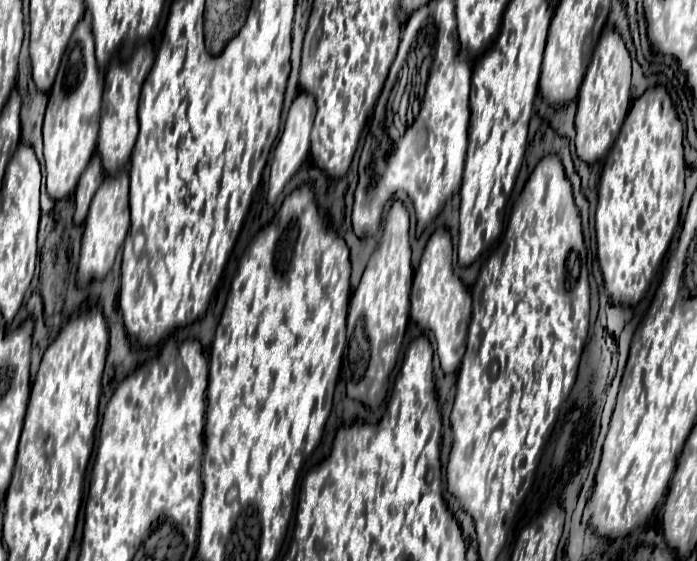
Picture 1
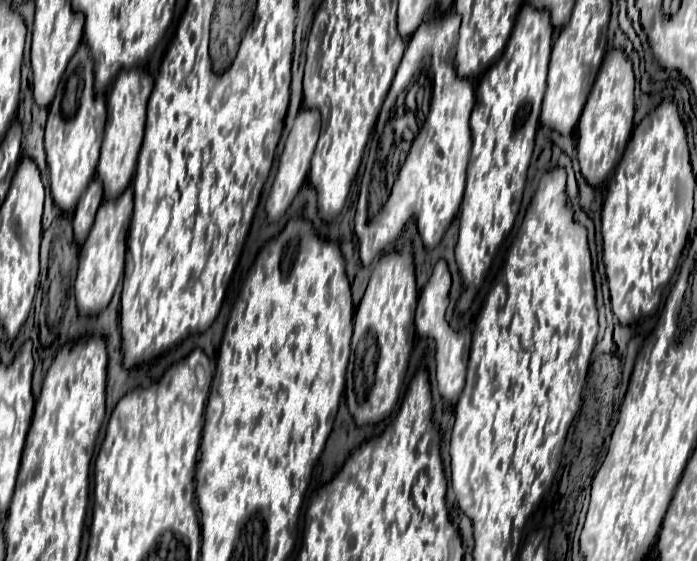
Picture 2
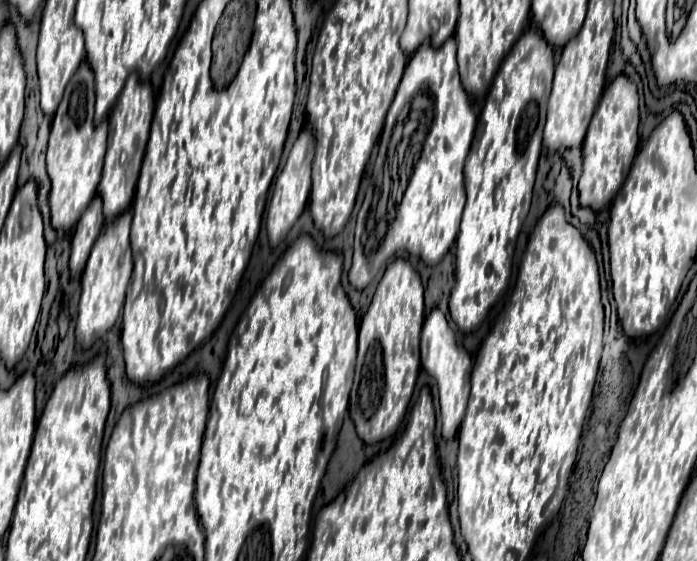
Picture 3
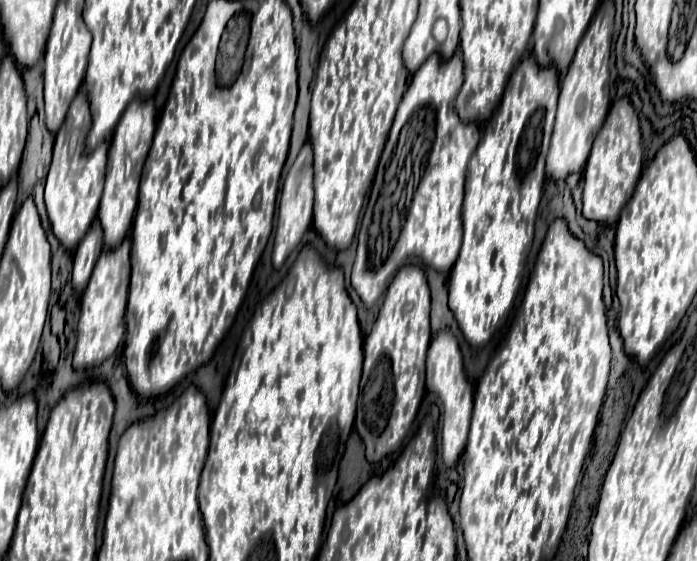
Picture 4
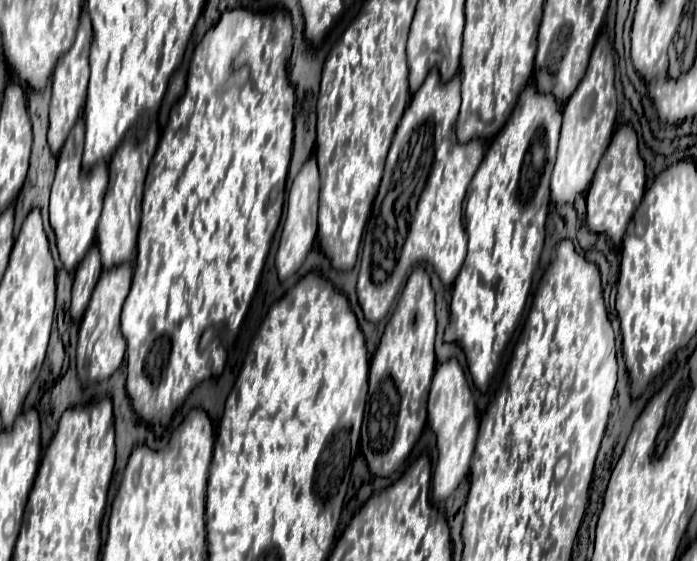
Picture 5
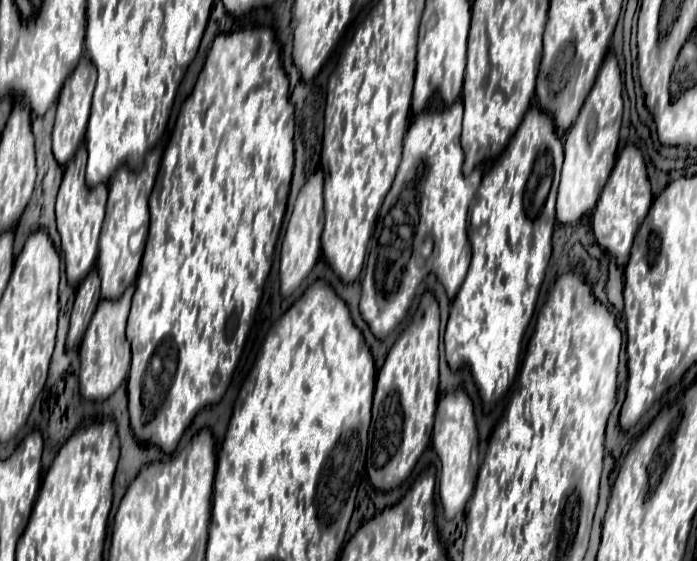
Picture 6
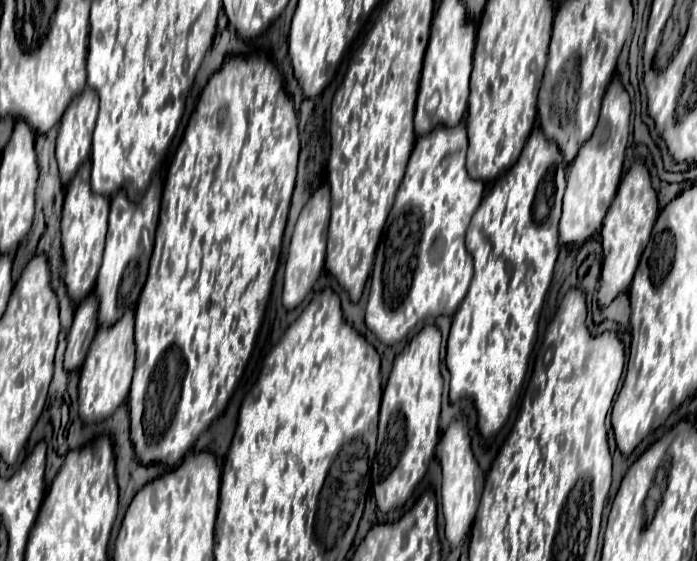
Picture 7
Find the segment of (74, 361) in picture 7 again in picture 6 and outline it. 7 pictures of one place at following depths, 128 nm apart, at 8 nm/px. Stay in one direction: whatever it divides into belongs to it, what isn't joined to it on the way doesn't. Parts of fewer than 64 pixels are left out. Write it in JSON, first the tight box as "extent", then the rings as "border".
{"extent":[66,270,100,350],"border":[[[92,270],[76,290],[76,302],[74,302],[74,310],[72,310],[72,318],[70,318],[66,350],[80,346],[84,332],[96,312],[98,302],[100,302],[100,276],[96,270]]]}

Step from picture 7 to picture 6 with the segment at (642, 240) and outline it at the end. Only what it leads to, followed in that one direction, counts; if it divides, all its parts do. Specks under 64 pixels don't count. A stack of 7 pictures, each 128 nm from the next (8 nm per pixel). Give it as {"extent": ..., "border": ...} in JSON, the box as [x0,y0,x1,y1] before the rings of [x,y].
{"extent":[592,146,654,268],"border":[[[626,146],[618,154],[618,160],[616,160],[616,166],[610,174],[610,180],[606,182],[602,196],[596,204],[596,210],[592,214],[592,230],[596,234],[598,244],[616,258],[616,264],[620,268],[624,268],[628,258],[630,258],[634,236],[636,236],[640,224],[644,222],[644,216],[648,214],[652,200],[654,200],[654,196],[650,190],[648,176],[646,176],[644,158],[636,146]]]}

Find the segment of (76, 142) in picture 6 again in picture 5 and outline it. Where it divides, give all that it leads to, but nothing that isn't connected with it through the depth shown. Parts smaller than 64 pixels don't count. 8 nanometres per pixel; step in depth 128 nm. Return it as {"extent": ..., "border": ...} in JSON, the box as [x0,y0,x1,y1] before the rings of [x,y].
{"extent":[48,10,92,156],"border":[[[82,10],[80,16],[80,26],[76,34],[74,46],[58,60],[54,76],[52,76],[52,102],[50,102],[50,130],[48,130],[48,144],[52,148],[52,154],[58,156],[60,148],[64,146],[64,140],[68,138],[70,130],[74,128],[76,120],[84,112],[84,102],[86,102],[86,88],[90,80],[90,66],[88,66],[88,52],[92,44],[92,26],[88,12]]]}

